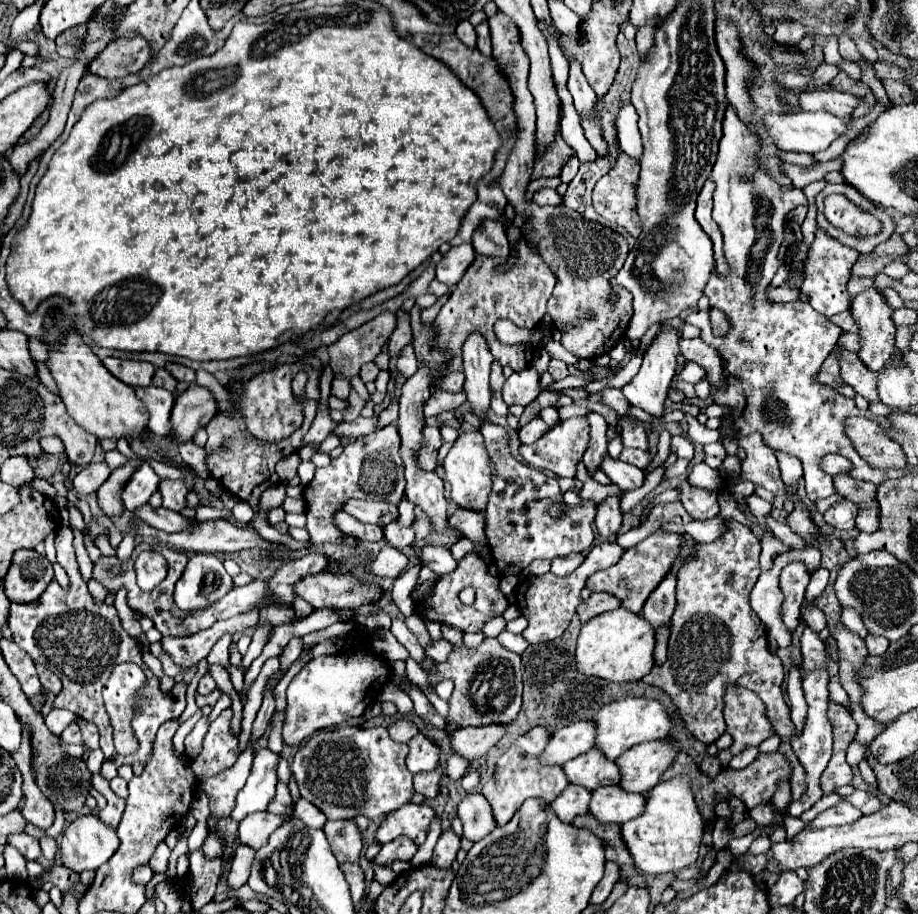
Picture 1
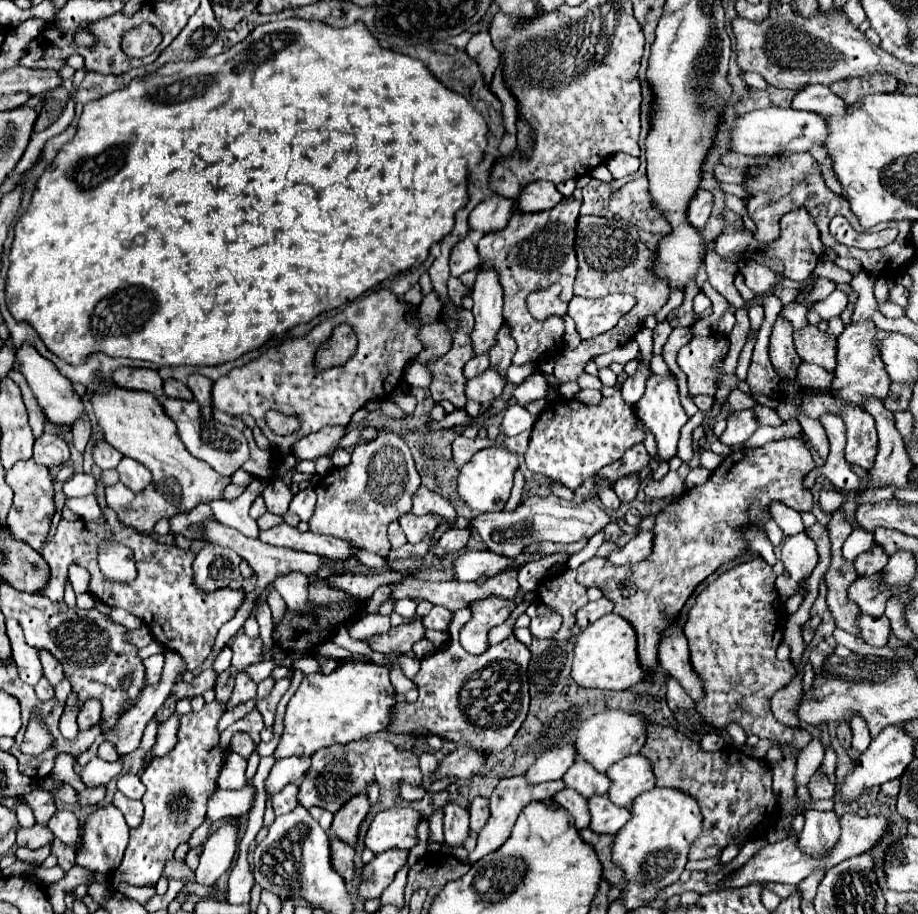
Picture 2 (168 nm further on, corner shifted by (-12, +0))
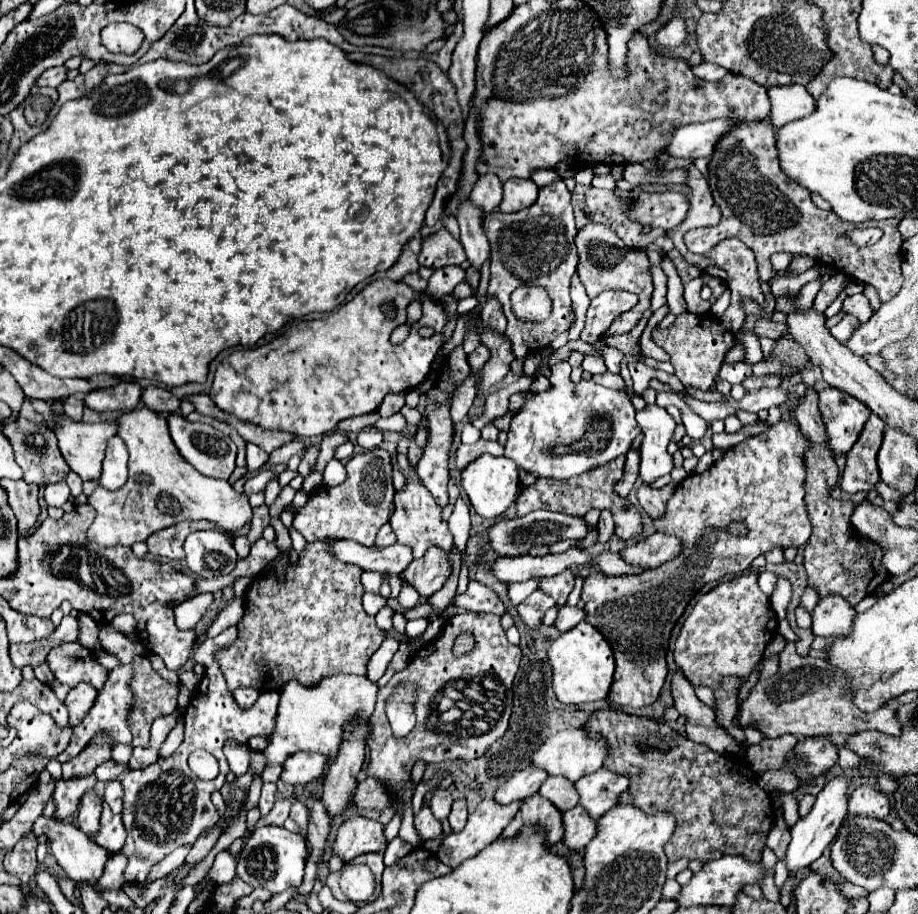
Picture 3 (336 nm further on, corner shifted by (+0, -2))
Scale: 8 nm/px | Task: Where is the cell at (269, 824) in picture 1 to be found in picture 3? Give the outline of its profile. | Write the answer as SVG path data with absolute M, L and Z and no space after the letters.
M269 764L261 774L263 782L273 782L276 783L283 770L283 765L281 764Z

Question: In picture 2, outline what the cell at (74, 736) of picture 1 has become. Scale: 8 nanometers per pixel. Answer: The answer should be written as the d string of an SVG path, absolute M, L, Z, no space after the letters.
M88 702L88 706L84 706L84 710L80 710L80 714L78 714L78 728L84 732L84 730L96 726L98 722L100 722L100 704Z

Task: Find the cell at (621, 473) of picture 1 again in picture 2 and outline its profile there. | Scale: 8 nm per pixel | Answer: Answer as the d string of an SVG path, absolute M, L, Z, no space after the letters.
M670 470L662 480L650 480L650 482L646 484L644 492L646 492L646 496L648 496L650 500L654 500L654 498L678 496L678 494L684 492L684 482L680 480L680 476L678 476L674 470Z

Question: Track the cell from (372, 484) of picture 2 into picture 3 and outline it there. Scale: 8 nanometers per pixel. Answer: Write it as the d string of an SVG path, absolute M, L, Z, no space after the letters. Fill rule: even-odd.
M372 448L366 450L358 456L354 456L348 464L348 478L340 486L334 488L320 488L318 492L310 494L308 504L296 512L294 516L294 528L308 540L324 540L328 536L334 538L348 538L356 540L364 546L374 546L376 532L382 524L388 522L388 516L392 514L392 496L394 496L394 486L392 486L392 464L390 464L390 454L382 448ZM332 532L346 532L346 534L332 534Z

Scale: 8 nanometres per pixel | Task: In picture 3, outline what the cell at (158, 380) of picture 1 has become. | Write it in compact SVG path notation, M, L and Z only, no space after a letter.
M156 386L144 388L140 400L146 408L152 408L158 414L180 412L180 400L176 396L172 396L168 390L162 390L162 388L156 388Z

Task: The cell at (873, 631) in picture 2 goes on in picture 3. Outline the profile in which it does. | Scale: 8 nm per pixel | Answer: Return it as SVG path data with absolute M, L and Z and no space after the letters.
M822 596L812 610L812 632L816 636L844 636L852 626L854 614L854 608L840 596Z

